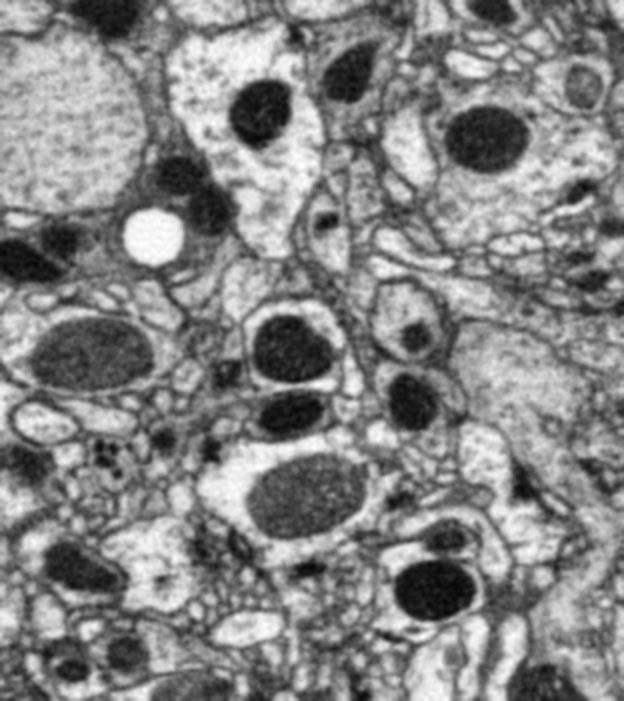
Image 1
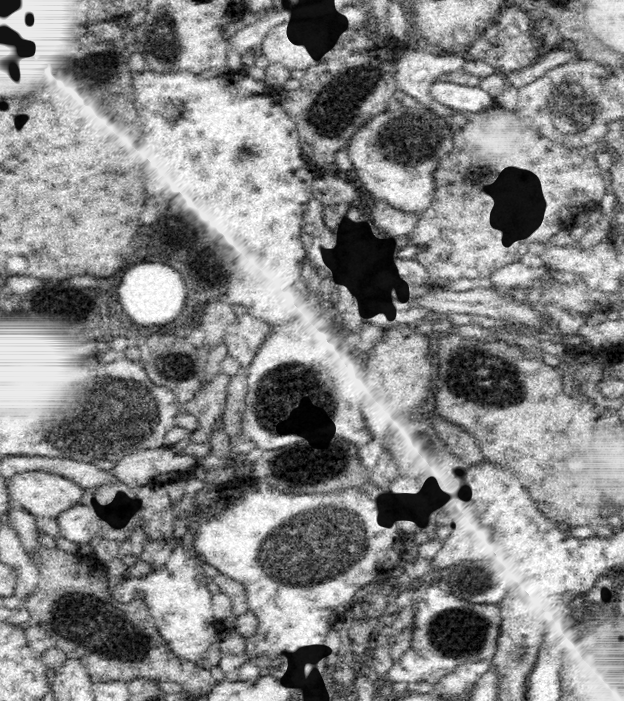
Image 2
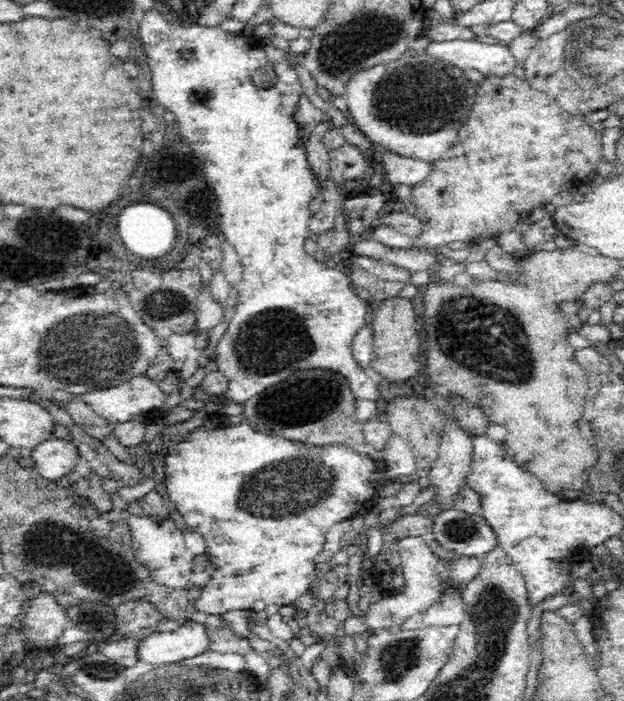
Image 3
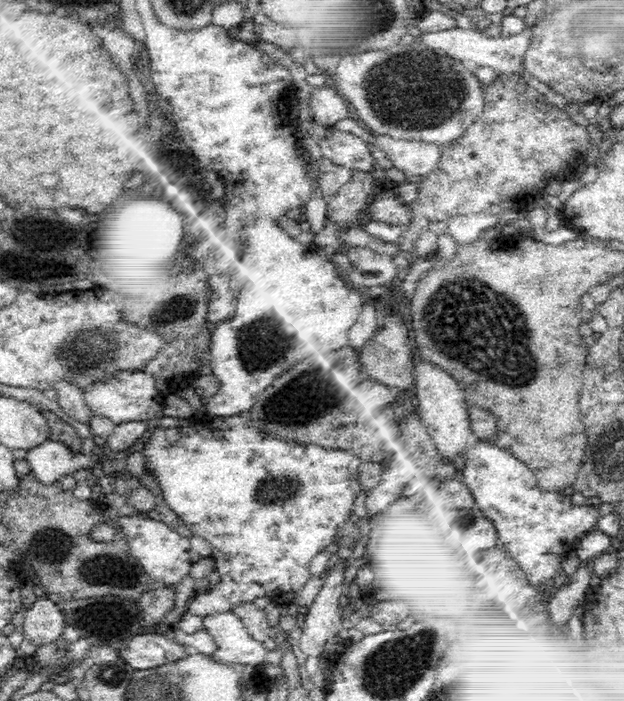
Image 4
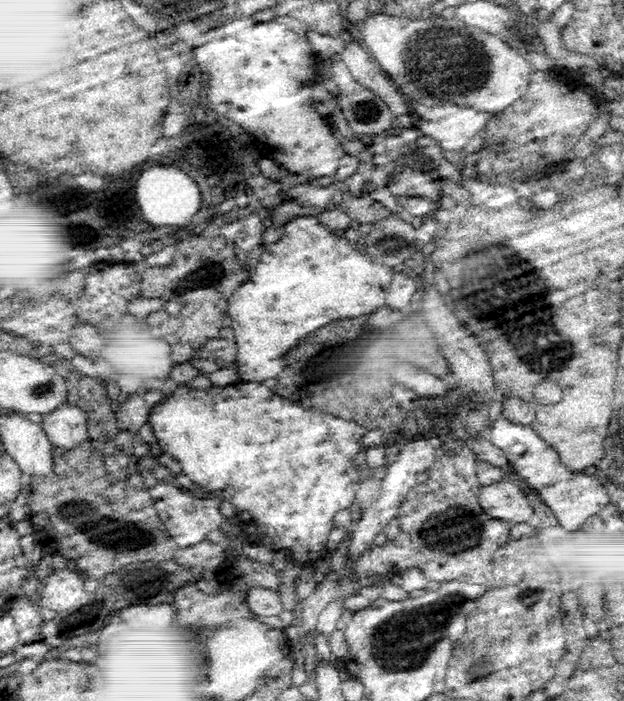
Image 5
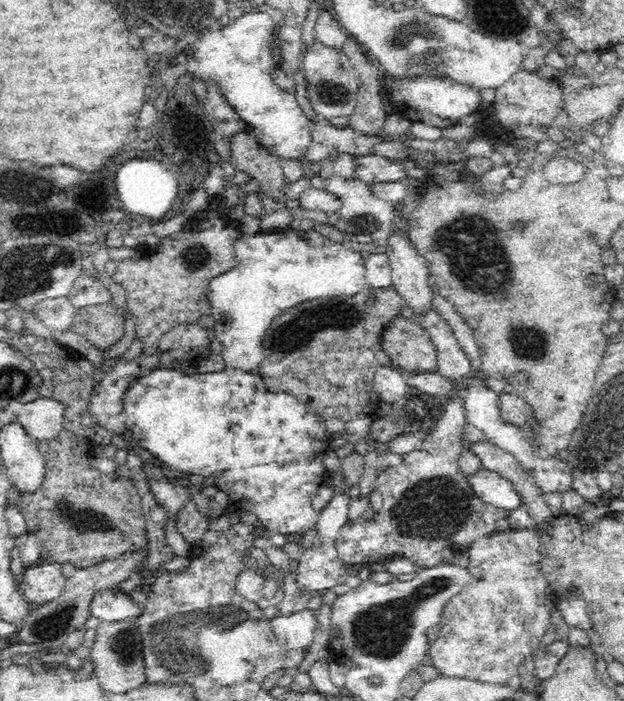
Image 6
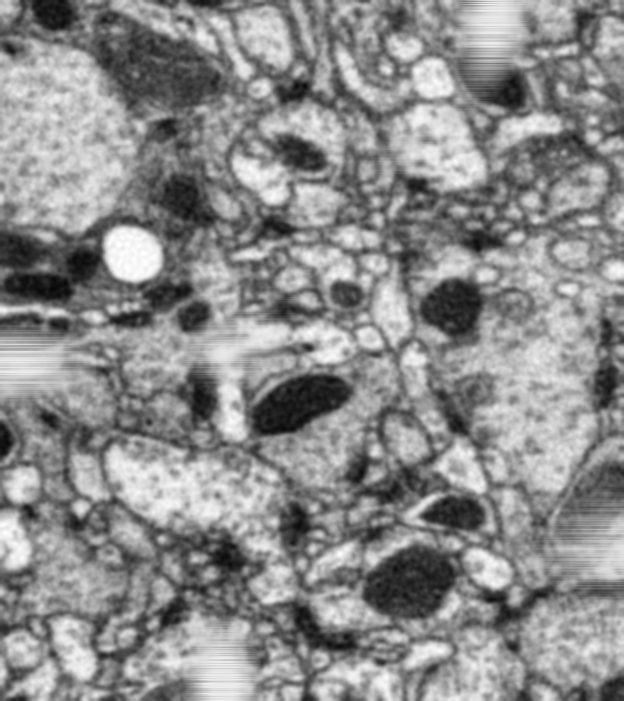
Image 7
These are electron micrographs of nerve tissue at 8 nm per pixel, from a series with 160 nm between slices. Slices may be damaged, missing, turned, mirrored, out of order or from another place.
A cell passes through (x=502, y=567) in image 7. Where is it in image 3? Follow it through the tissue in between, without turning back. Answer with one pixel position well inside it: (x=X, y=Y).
(x=468, y=535)

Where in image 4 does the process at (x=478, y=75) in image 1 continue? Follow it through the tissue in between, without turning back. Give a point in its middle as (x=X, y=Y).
(x=505, y=55)

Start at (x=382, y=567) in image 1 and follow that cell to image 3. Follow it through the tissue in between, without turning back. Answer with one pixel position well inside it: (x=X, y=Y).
(x=424, y=574)

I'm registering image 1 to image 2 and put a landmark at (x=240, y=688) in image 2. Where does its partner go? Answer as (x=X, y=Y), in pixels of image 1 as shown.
(x=215, y=630)

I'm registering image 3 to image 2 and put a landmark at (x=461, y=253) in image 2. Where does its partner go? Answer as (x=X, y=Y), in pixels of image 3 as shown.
(x=466, y=217)

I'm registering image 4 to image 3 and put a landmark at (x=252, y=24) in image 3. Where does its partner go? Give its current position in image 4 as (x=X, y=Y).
(x=249, y=20)

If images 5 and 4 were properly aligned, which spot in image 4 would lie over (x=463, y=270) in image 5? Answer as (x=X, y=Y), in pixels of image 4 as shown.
(x=432, y=292)

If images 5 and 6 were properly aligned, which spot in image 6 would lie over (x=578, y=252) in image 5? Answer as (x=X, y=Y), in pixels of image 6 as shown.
(x=556, y=238)

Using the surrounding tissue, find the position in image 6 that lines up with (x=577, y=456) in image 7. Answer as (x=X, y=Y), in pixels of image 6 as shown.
(x=592, y=374)

